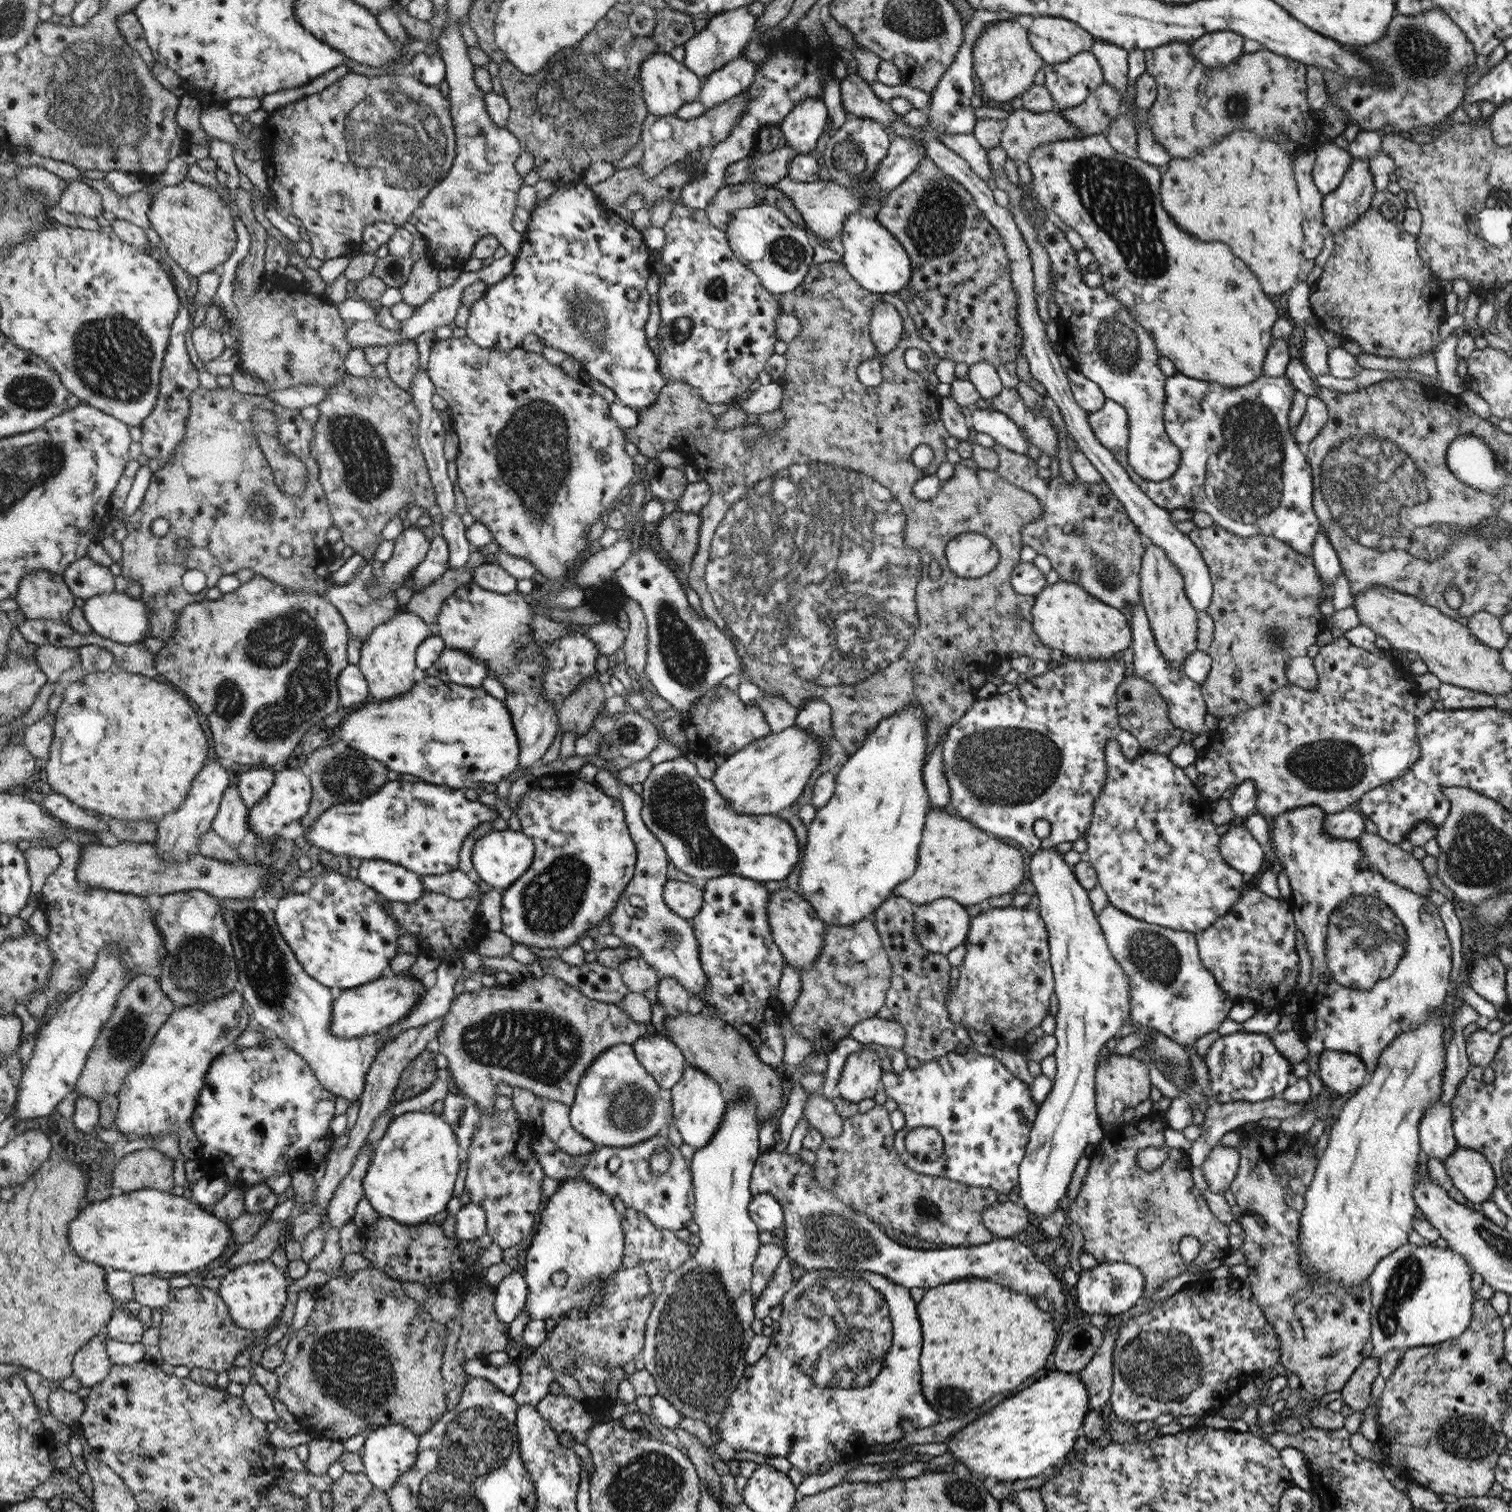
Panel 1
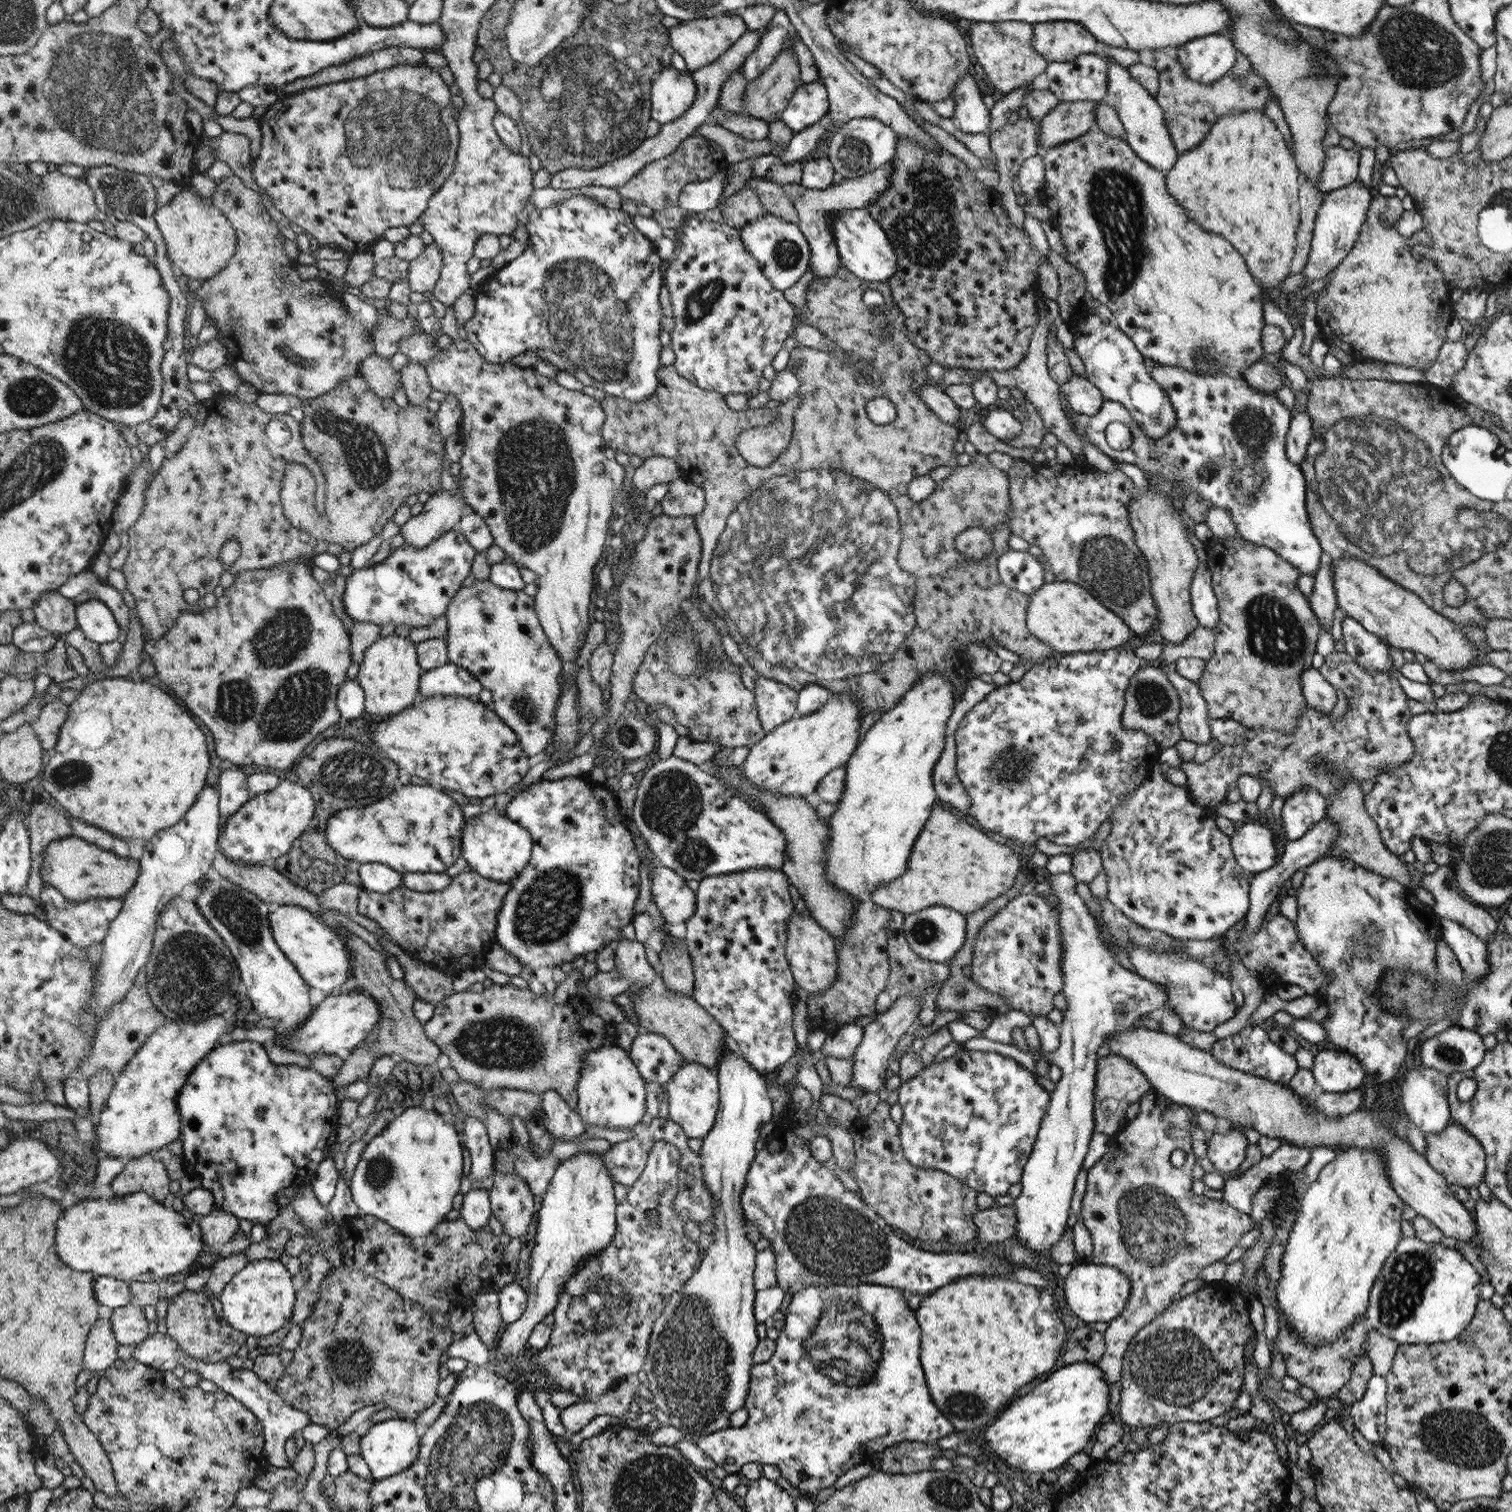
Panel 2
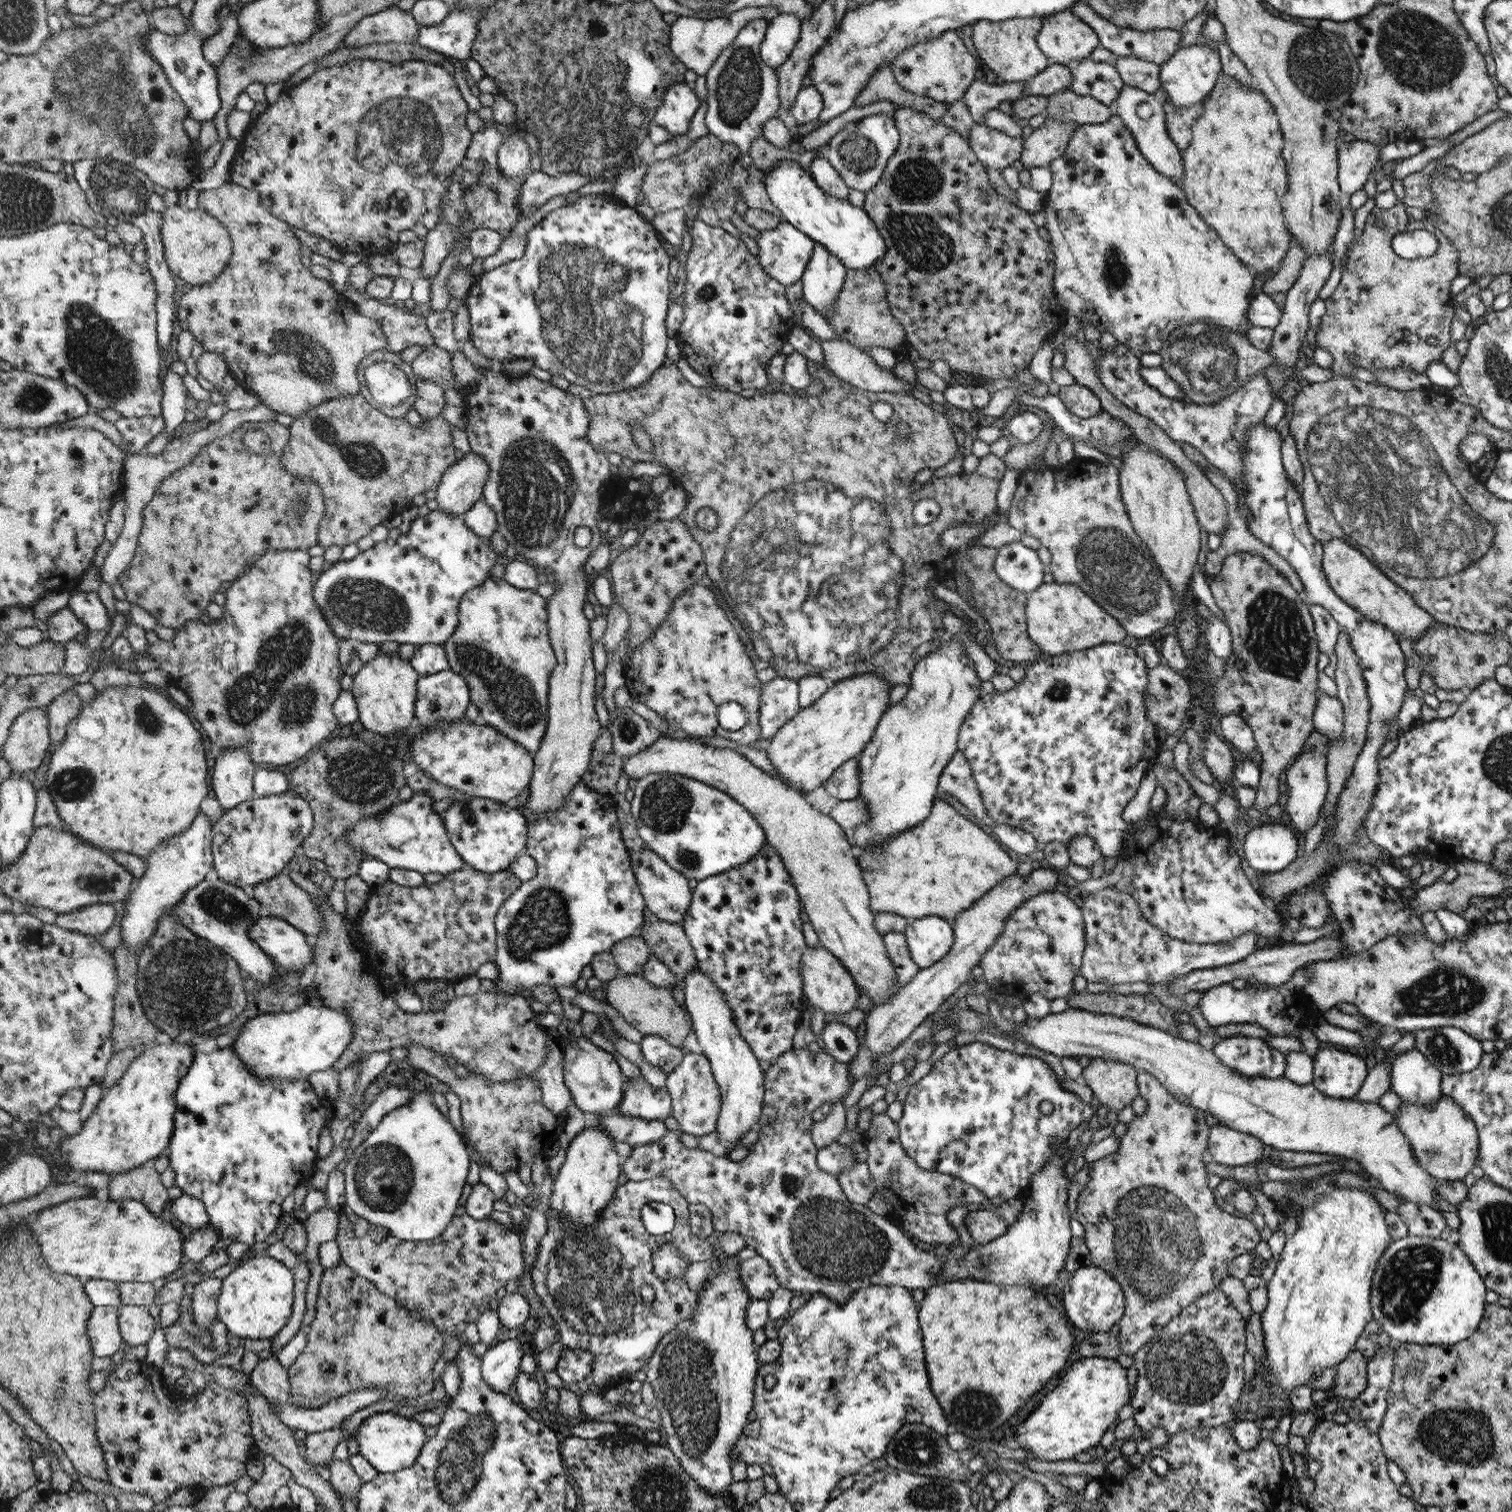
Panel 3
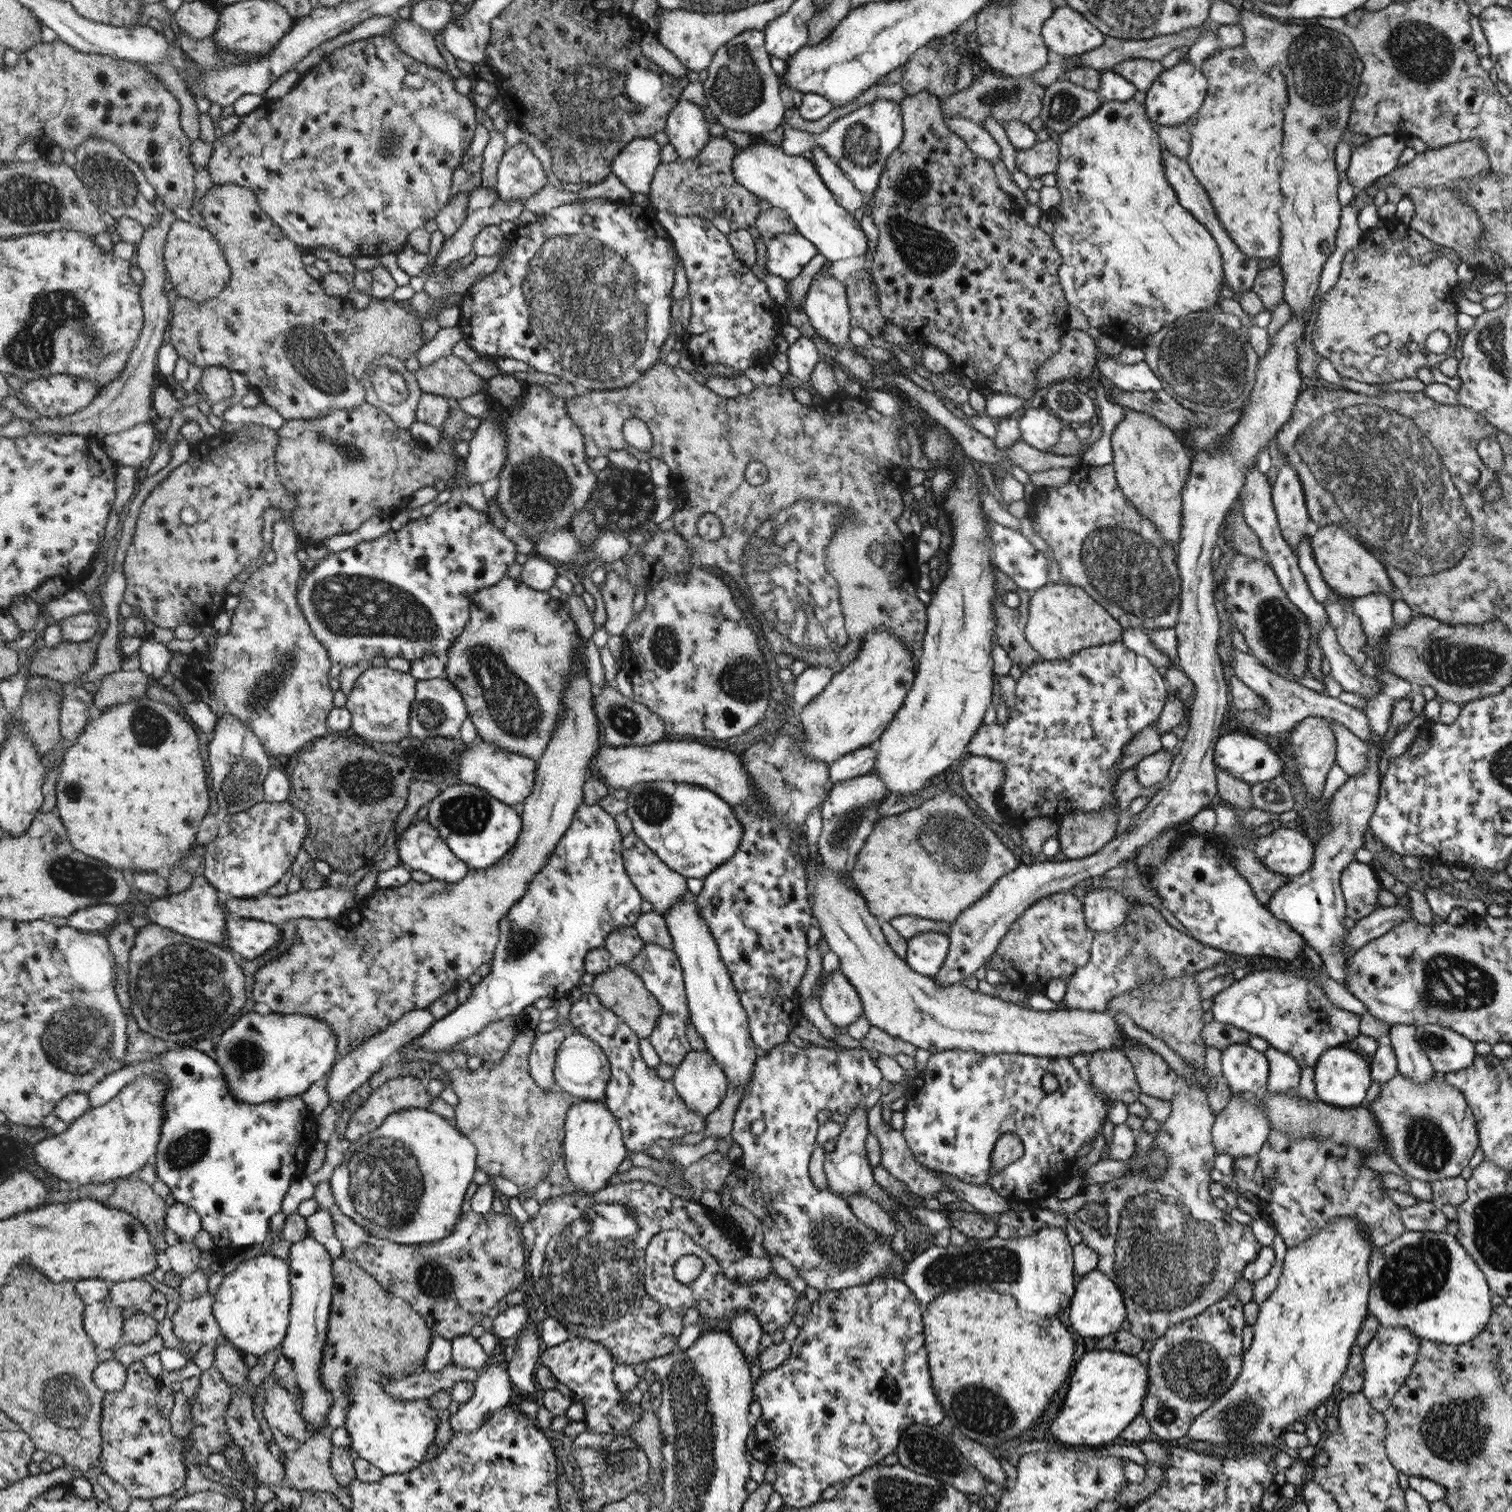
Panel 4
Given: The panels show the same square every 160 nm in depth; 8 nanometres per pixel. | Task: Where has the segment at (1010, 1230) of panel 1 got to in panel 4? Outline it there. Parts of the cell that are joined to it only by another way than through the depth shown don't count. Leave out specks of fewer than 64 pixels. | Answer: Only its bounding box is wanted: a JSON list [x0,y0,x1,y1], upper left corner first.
[947,1212,998,1240]

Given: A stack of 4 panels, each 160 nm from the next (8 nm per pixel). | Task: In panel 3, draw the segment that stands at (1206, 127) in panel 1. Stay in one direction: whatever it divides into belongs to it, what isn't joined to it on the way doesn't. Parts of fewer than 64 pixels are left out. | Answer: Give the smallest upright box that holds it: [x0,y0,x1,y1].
[1160,98,1203,151]

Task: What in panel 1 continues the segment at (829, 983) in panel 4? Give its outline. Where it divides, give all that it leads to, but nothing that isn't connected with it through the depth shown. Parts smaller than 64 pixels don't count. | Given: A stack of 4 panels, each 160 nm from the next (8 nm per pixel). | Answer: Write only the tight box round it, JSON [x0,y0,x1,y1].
[767,886,826,970]

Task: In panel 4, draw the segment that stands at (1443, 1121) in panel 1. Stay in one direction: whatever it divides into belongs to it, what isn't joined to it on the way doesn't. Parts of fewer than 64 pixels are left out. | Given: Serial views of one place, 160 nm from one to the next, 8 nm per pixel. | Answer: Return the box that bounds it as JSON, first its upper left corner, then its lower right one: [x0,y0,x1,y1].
[1389,1024,1437,1083]

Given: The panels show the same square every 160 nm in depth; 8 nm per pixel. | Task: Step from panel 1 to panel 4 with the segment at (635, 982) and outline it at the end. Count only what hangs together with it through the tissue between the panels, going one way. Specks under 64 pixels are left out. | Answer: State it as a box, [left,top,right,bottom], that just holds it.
[605,927,645,966]

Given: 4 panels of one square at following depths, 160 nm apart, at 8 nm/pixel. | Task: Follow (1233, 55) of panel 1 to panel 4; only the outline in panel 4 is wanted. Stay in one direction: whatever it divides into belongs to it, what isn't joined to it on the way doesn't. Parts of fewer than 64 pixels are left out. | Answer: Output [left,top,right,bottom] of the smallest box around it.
[1145,62,1207,126]

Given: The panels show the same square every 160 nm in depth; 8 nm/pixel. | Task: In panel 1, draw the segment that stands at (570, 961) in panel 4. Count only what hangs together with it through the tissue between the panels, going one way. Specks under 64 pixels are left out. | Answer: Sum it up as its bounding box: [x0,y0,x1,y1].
[501,776,638,951]

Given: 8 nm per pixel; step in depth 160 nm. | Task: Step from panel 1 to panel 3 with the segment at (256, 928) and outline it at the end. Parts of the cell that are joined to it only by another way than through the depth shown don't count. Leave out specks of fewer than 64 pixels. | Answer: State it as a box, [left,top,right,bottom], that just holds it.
[166,879,278,984]

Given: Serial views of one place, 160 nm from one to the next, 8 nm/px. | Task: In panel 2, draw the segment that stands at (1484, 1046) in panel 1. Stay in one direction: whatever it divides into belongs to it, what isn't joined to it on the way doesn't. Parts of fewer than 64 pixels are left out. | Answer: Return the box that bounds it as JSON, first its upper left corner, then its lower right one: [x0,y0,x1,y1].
[1420,1026,1487,1075]

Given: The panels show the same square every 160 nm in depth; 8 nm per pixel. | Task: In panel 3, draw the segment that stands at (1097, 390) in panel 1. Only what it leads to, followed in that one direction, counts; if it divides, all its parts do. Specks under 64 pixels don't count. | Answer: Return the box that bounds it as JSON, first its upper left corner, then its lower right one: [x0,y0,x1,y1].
[1055,382,1103,418]

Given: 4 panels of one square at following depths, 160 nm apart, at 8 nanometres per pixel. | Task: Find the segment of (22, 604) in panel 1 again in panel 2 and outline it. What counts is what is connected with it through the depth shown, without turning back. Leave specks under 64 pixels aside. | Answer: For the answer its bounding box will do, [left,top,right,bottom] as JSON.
[32,589,77,635]

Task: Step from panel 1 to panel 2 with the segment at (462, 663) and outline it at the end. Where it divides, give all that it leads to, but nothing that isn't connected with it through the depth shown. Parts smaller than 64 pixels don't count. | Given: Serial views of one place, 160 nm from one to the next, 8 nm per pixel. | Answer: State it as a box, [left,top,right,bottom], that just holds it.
[419,662,483,698]

